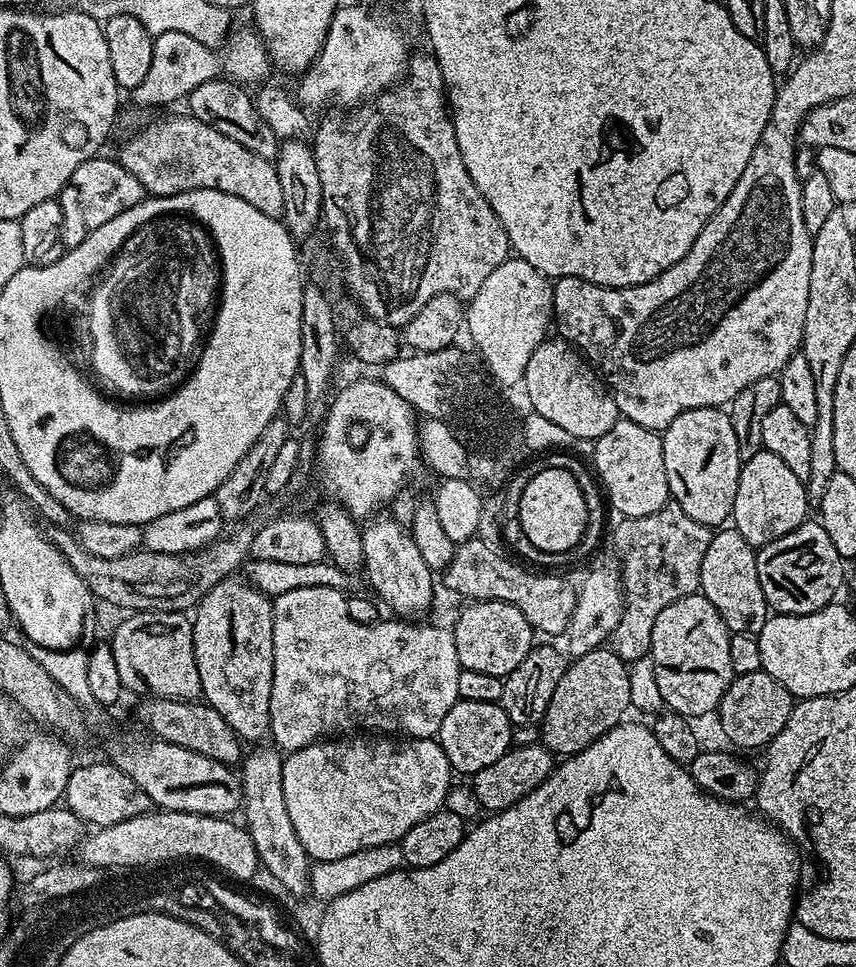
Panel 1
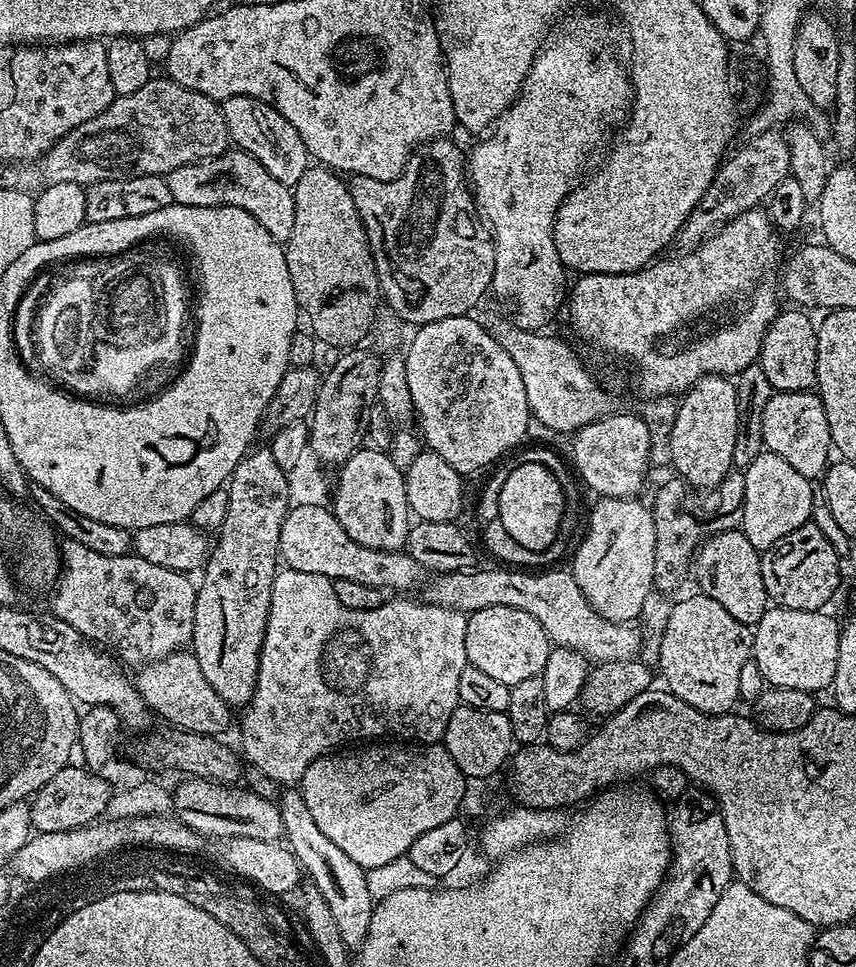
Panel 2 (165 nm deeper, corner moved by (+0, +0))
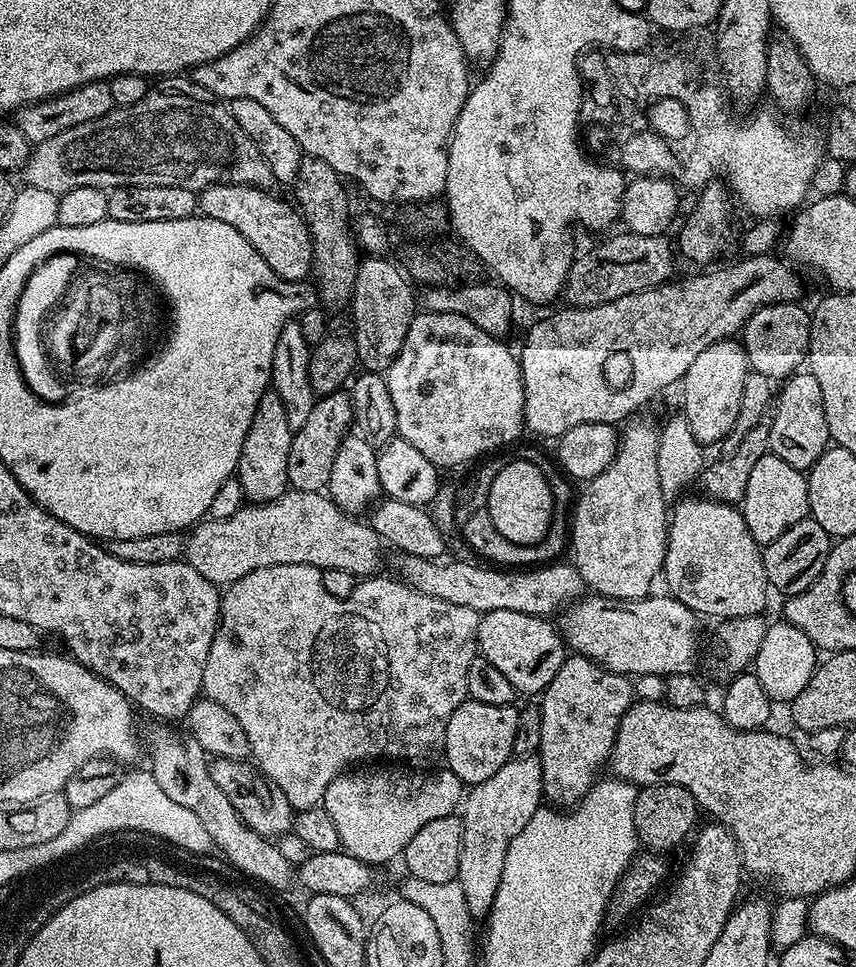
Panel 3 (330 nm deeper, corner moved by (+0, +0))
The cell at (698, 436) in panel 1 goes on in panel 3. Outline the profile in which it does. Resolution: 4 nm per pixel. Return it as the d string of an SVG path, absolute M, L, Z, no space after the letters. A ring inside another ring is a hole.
M736 338L714 342L714 346L706 346L706 350L694 358L682 381L682 414L700 444L716 446L726 438L726 434L730 434L742 406L742 390L749 371L748 355L744 352L743 343Z

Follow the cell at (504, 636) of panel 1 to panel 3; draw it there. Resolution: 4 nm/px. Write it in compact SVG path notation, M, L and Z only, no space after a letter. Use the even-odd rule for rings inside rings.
M518 610L485 612L481 615L476 639L479 655L490 662L490 666L495 666L516 687L517 693L543 693L566 658L563 635L548 624L551 623L543 616L518 614Z

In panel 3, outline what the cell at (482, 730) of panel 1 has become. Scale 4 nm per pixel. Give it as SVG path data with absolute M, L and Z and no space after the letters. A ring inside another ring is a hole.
M466 699L450 714L450 722L446 722L446 738L442 756L445 756L446 766L460 779L461 784L473 786L485 782L486 779L496 774L500 767L514 756L512 747L514 738L518 734L518 722L522 719L521 713L511 704L506 706L486 706L486 702L474 702Z

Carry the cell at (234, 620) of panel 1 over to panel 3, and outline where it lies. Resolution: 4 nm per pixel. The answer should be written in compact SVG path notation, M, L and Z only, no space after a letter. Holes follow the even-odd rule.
M271 390L264 392L254 410L250 430L246 430L240 461L236 463L235 475L244 491L245 501L265 504L289 491L287 462L293 433L290 422L286 422L286 409L282 406L280 395Z

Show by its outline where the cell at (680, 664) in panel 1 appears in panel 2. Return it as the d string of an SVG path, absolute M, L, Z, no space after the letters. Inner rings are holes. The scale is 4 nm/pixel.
M703 594L680 600L668 612L664 633L660 636L660 672L667 691L694 710L722 716L738 704L738 682L742 666L752 659L752 634L749 625L738 622L714 598Z

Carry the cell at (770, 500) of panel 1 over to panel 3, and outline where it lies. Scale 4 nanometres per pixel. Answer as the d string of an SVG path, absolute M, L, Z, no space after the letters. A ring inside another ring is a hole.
M771 454L758 458L754 470L750 473L750 482L746 485L746 498L741 500L739 509L756 543L763 546L782 538L790 526L809 515L808 478L801 469L782 462L782 458Z

